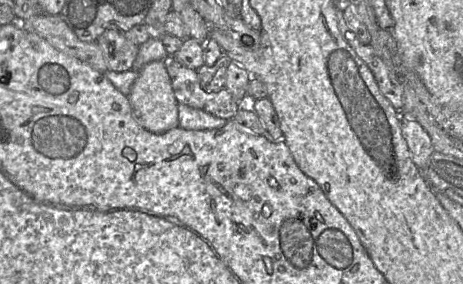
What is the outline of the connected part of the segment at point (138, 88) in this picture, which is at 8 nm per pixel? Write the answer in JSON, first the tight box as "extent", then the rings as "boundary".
{"extent":[128,60,179,134],"boundary":[[[161,60],[147,63],[139,72],[128,95],[134,117],[146,130],[160,134],[179,126],[178,102],[175,98],[170,76]]]}

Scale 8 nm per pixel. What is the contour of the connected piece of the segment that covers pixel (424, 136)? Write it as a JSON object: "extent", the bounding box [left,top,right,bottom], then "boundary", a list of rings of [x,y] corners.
{"extent":[401,114,435,169],"boundary":[[[401,114],[401,129],[410,150],[413,163],[423,169],[435,151],[431,138],[419,122]]]}

